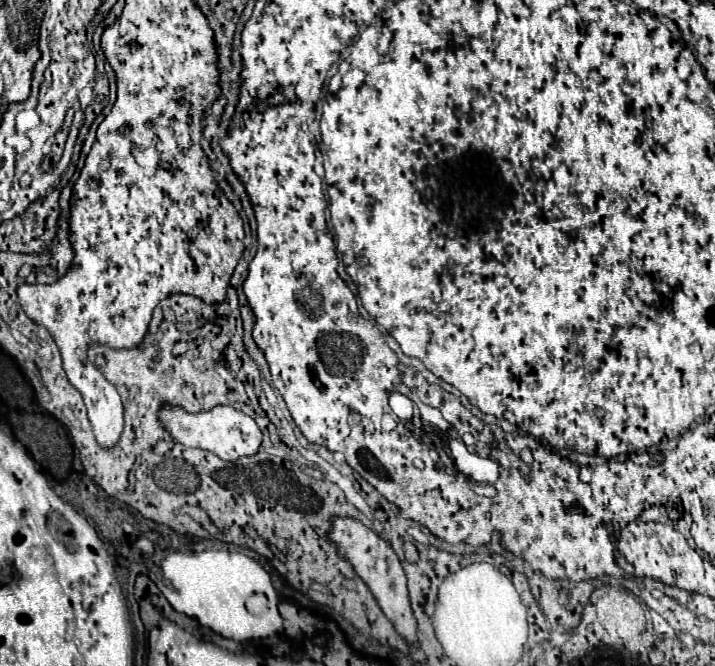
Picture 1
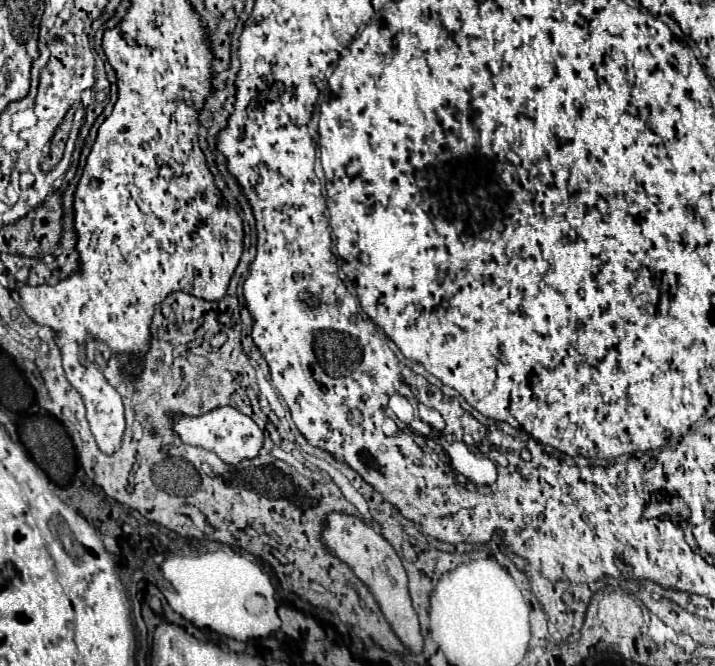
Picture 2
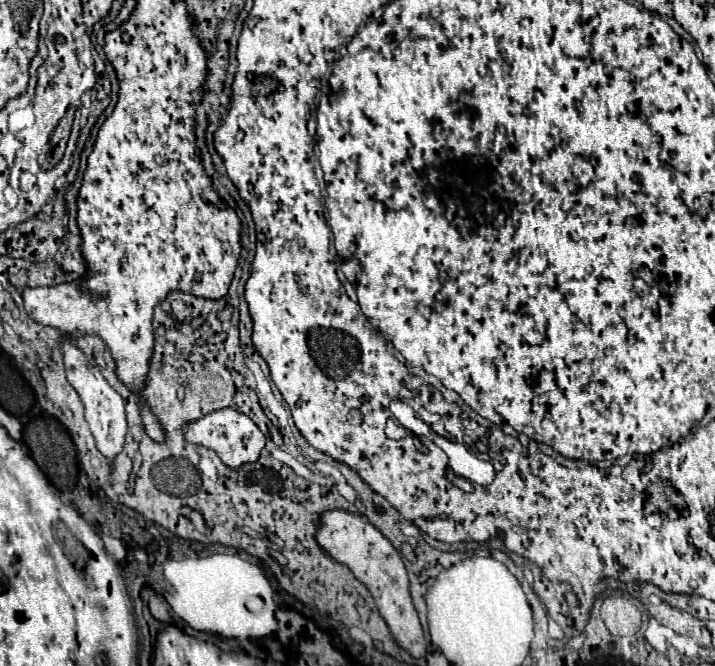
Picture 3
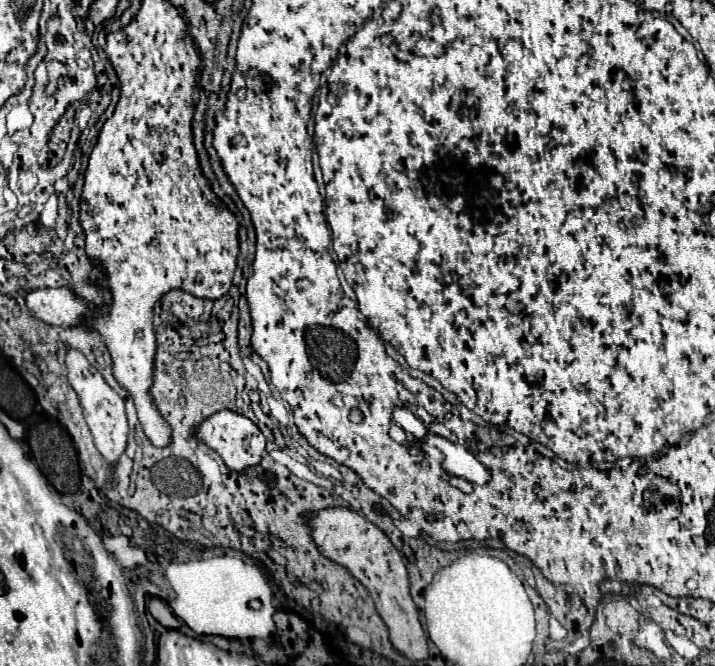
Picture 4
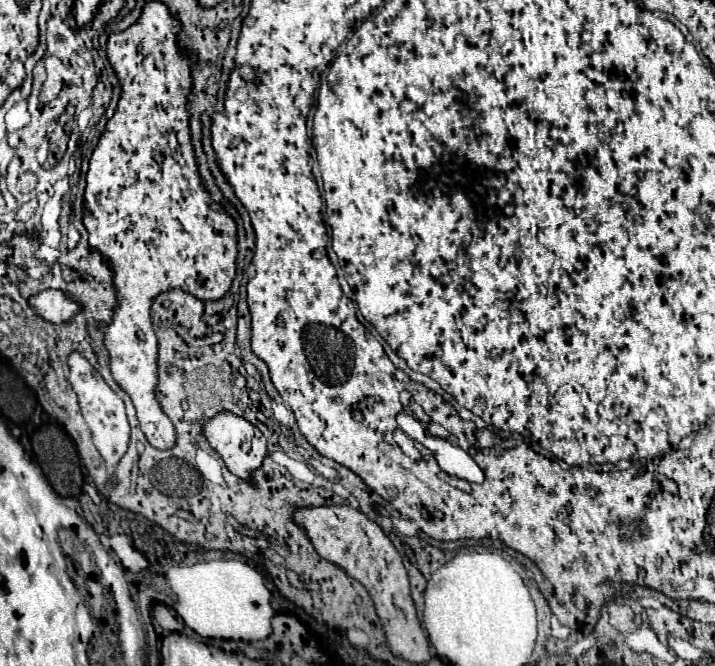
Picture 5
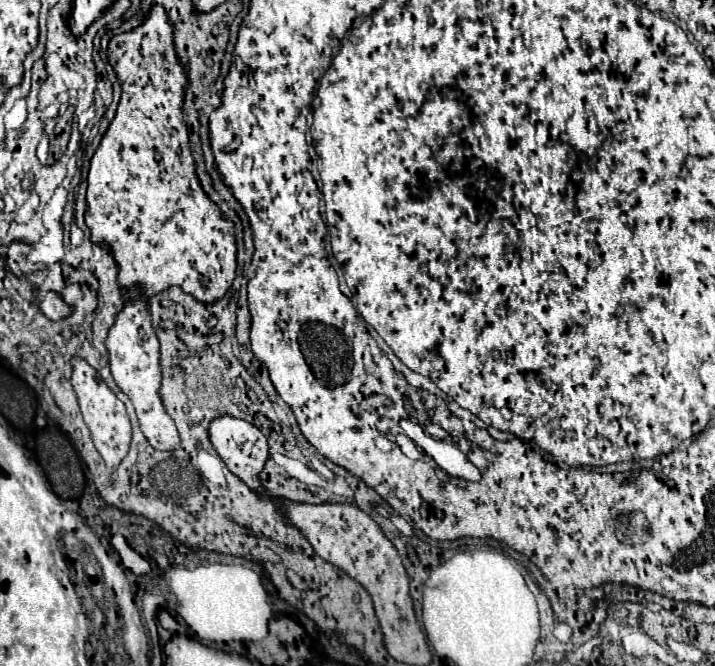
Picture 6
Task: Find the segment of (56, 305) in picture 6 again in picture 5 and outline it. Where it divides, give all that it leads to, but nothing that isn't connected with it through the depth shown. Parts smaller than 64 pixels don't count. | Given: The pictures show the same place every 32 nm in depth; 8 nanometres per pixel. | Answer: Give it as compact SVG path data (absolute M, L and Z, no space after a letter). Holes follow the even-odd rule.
M44 290L36 296L32 296L28 302L36 310L38 316L42 316L54 324L68 322L78 312L78 304L68 300L66 294L60 290Z

